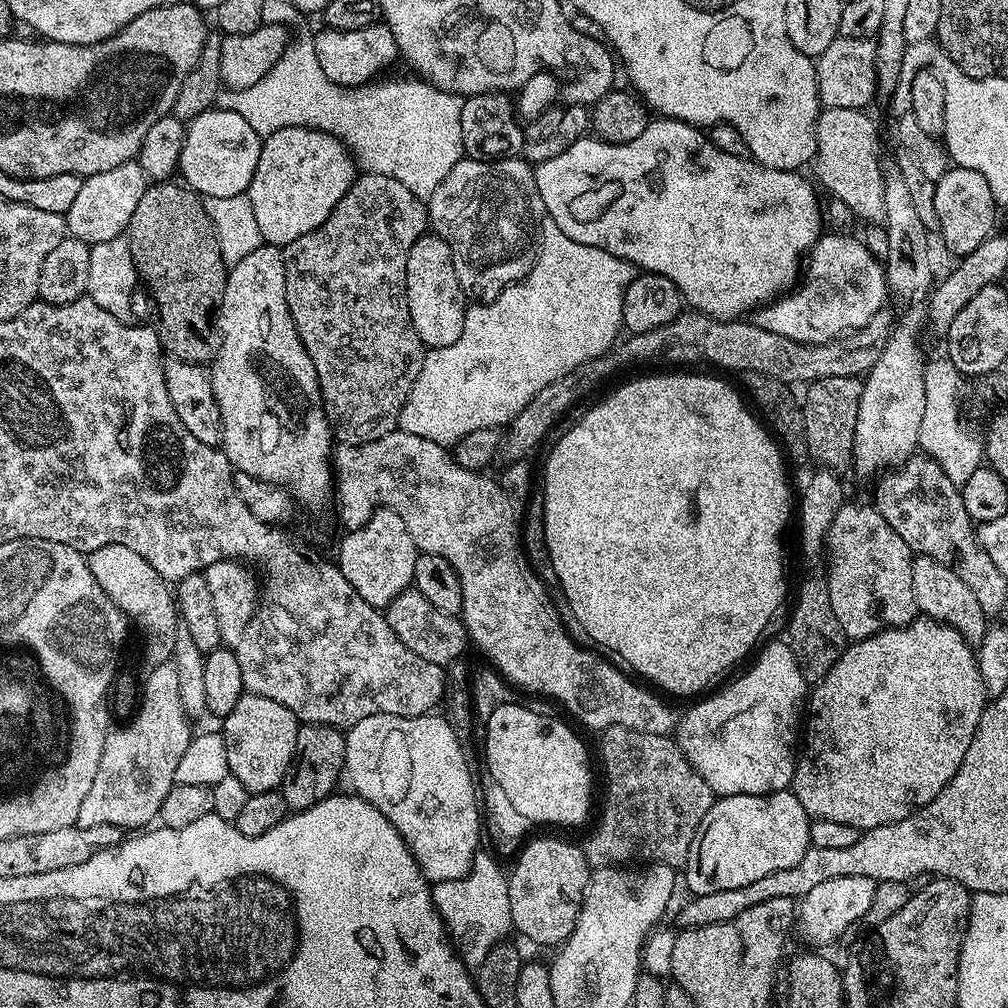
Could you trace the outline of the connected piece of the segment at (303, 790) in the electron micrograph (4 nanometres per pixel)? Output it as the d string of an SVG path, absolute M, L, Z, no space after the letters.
M304 724L298 730L298 742L294 742L294 758L286 766L286 778L282 778L278 791L293 813L304 812L310 806L322 802L337 791L336 779L341 779L346 758L345 733L325 724Z

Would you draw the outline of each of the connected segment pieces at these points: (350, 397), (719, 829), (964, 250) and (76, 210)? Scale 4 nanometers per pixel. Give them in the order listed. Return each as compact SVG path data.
M365 171L357 175L348 193L334 206L330 218L322 222L310 234L302 234L302 238L294 238L294 242L283 245L282 262L286 266L286 302L290 306L290 314L294 318L294 326L298 330L298 338L302 338L302 346L306 346L306 354L310 354L310 362L314 362L314 370L318 378L318 386L322 394L324 409L328 421L332 423L333 437L341 444L370 443L382 438L387 432L398 428L402 406L406 406L406 398L418 378L418 370L422 370L425 346L420 335L414 330L414 322L410 318L410 306L406 298L406 262L410 258L410 250L418 238L429 231L428 206L421 197L410 194L398 178L390 178L381 172Z
M791 790L772 792L769 796L738 794L713 799L710 810L706 810L706 818L698 822L694 842L690 842L688 857L682 869L683 883L693 897L716 896L719 892L736 892L739 888L748 888L775 872L788 872L808 855L809 825L810 817L806 810L802 810L802 802L798 802Z
M949 166L946 174L942 174L942 178L935 182L934 214L938 214L938 239L944 243L945 250L953 252L953 257L956 258L978 250L978 246L982 246L982 242L986 242L997 231L998 205L994 194L990 194L990 185L986 183L986 178L982 178L978 170Z
M136 160L114 166L114 170L102 170L102 174L87 177L82 190L78 190L78 198L74 198L74 206L70 206L66 213L67 235L90 246L98 242L110 242L110 238L125 235L130 217L134 215L138 201L142 199L149 183L148 175Z

